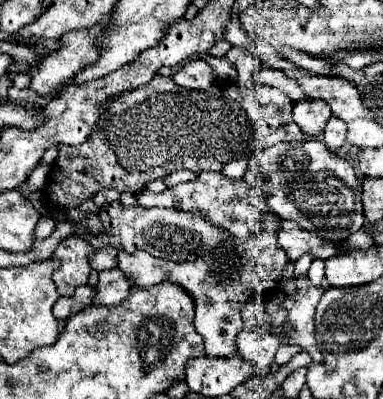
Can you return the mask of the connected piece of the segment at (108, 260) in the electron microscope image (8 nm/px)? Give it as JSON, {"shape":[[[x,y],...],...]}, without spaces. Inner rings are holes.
{"shape":[[[117,247],[97,249],[95,255],[89,259],[89,263],[95,271],[105,271],[105,269],[117,267]]]}

